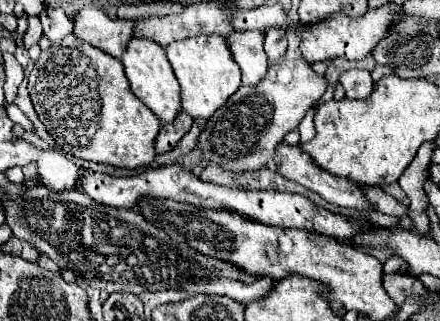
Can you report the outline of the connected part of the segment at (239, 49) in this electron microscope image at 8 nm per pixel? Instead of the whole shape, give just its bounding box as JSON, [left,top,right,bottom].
[227,31,269,85]

